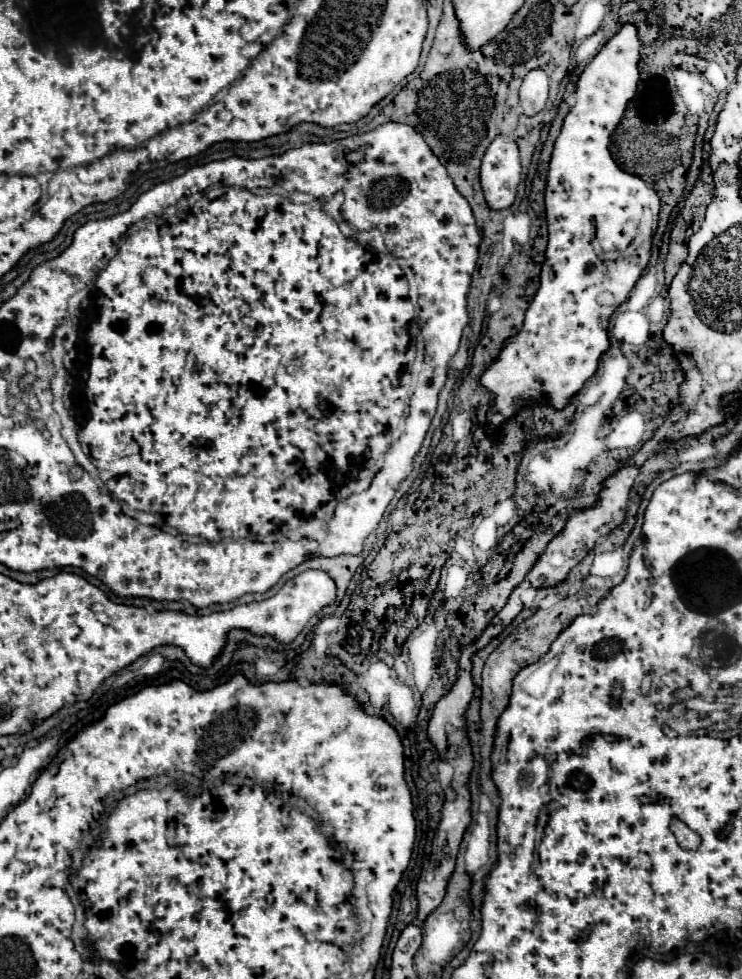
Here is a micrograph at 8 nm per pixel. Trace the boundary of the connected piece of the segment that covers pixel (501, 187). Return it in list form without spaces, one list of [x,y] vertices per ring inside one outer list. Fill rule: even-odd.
[[[496,137],[482,157],[480,183],[492,211],[508,209],[516,199],[520,183],[520,155],[512,139]]]

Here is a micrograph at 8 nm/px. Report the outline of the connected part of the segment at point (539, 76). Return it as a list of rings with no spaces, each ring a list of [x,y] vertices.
[[[540,69],[530,71],[520,87],[520,105],[524,115],[538,115],[548,101],[548,75]]]

